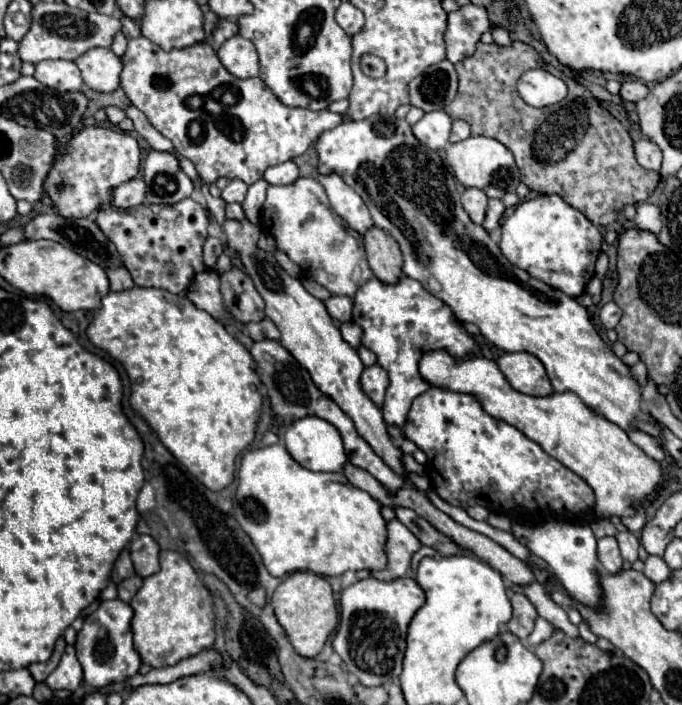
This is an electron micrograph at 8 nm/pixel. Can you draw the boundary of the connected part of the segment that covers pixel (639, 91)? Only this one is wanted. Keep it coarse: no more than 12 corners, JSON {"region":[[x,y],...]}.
{"region":[[625,80],[621,98],[633,104],[647,96],[649,88],[639,80]]}

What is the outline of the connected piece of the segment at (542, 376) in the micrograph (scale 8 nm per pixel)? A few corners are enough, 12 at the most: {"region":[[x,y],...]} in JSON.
{"region":[[529,352],[497,360],[517,392],[539,398],[553,394],[547,372]]}

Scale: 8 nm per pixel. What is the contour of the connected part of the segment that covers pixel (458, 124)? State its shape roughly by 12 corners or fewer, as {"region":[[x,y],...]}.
{"region":[[463,120],[453,122],[451,142],[469,138],[469,124]]}

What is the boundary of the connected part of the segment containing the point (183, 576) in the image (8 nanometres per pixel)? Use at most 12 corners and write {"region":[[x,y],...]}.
{"region":[[175,550],[129,602],[135,648],[173,666],[215,640],[211,594]]}

